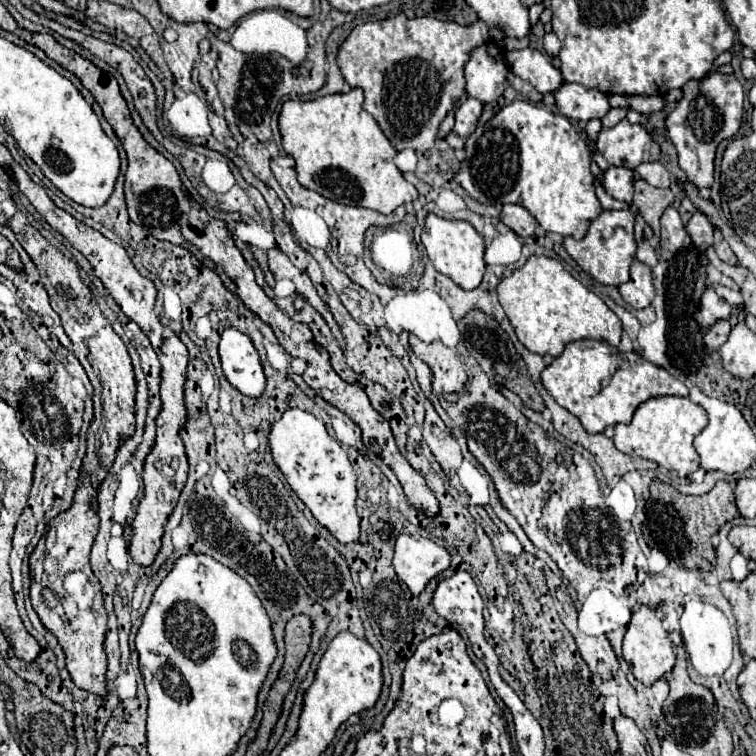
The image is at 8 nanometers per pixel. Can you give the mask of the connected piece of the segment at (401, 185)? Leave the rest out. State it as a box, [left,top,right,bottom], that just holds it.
[279,89,417,215]

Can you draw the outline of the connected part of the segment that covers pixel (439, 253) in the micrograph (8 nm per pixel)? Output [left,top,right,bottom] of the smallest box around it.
[421,213,485,289]

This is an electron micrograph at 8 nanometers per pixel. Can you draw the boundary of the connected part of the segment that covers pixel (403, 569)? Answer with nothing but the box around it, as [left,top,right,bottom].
[393,535,451,595]

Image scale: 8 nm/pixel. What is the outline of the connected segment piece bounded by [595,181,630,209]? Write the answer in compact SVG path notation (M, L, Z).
M595 181L595 185L597 185L597 197L599 197L599 201L601 201L601 205L603 205L603 209L630 209L630 204L623 203L623 201L617 201L617 199L613 199L613 197L609 197L607 193L605 193L605 189Z

